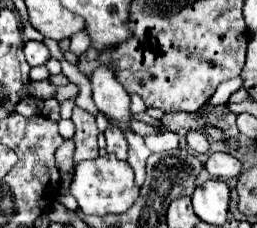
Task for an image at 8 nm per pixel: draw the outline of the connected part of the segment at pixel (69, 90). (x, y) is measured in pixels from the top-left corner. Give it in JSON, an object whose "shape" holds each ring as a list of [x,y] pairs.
{"shape":[[[66,84],[66,86],[58,88],[56,100],[64,102],[64,100],[70,100],[70,98],[76,98],[76,96],[78,96],[78,86],[76,84]]]}

